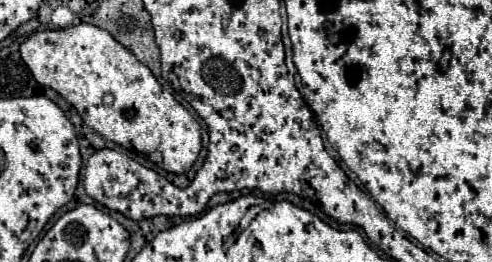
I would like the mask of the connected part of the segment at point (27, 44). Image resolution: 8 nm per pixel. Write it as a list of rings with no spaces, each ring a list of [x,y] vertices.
[[[77,24],[61,30],[43,30],[31,34],[19,46],[19,52],[23,62],[31,70],[33,78],[41,86],[49,86],[59,96],[63,96],[79,112],[83,122],[91,126],[95,132],[99,132],[103,138],[127,150],[135,150],[143,154],[159,150],[163,154],[161,166],[167,172],[175,172],[175,174],[187,172],[197,160],[201,150],[199,122],[173,98],[171,92],[167,92],[157,82],[157,78],[151,74],[149,68],[141,64],[125,46],[121,46],[107,30],[101,30],[93,24]]]

